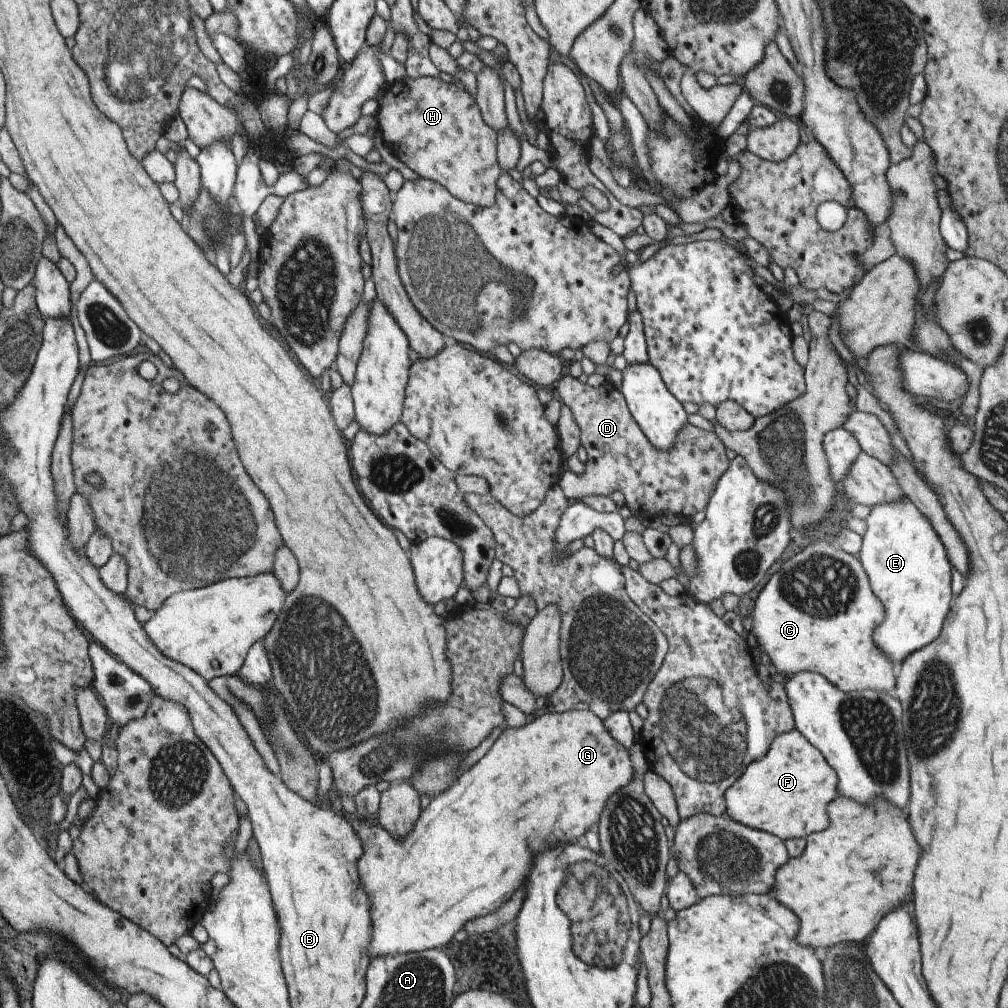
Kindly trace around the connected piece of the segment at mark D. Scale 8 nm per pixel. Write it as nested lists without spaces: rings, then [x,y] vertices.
[[[565,373],[560,380],[557,380],[555,389],[558,391],[560,401],[572,410],[574,422],[580,428],[580,444],[588,454],[582,474],[570,470],[560,475],[558,483],[570,502],[580,501],[587,496],[610,496],[620,491],[624,494],[625,505],[628,506],[632,516],[637,520],[648,521],[660,519],[664,511],[690,521],[694,514],[706,510],[718,480],[730,466],[726,447],[715,432],[688,423],[678,432],[676,442],[670,450],[656,450],[642,432],[642,428],[638,426],[638,422],[634,420],[621,390],[617,390],[608,380],[602,386],[594,388],[572,377],[572,374]]]

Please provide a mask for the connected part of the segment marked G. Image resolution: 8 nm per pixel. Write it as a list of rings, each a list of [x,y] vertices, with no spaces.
[[[554,710],[542,711],[533,715],[522,728],[505,726],[502,734],[498,736],[498,739],[492,744],[492,747],[483,758],[480,758],[476,764],[464,772],[452,786],[448,786],[442,794],[430,799],[430,804],[420,811],[420,818],[418,818],[416,826],[410,830],[410,834],[404,840],[392,838],[375,821],[360,819],[354,815],[349,823],[354,828],[354,832],[358,834],[362,846],[364,846],[364,854],[358,858],[360,886],[362,886],[362,890],[366,892],[366,896],[370,900],[370,918],[372,918],[372,938],[370,938],[370,950],[368,950],[370,960],[380,958],[380,956],[388,956],[388,954],[390,956],[394,956],[394,954],[410,954],[446,946],[454,938],[454,934],[464,928],[466,922],[474,920],[474,918],[480,918],[480,916],[486,916],[486,914],[498,910],[500,906],[504,906],[508,902],[508,898],[514,894],[514,890],[520,888],[520,884],[524,882],[524,878],[528,874],[532,854],[536,850],[540,850],[540,846],[546,844],[546,842],[570,842],[570,844],[574,844],[572,840],[576,840],[576,838],[578,838],[578,841],[583,841],[588,828],[594,822],[596,822],[594,828],[599,824],[600,816],[604,812],[610,796],[614,796],[620,788],[630,784],[633,774],[634,769],[629,750],[626,750],[622,744],[618,744],[610,736],[608,730],[604,728],[603,721],[592,711],[569,710],[561,713],[557,713]]]

